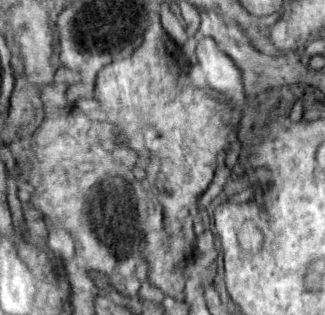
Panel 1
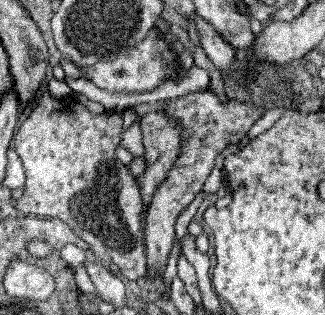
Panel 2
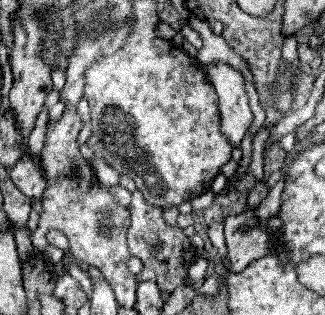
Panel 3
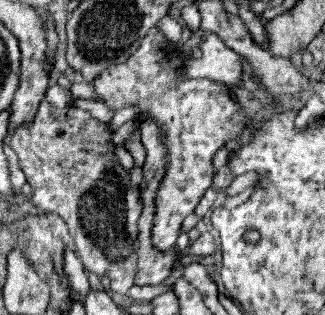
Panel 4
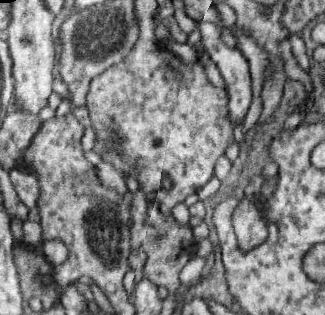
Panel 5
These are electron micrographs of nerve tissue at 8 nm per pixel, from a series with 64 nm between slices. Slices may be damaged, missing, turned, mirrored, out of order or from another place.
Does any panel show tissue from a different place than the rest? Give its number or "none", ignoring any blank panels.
none

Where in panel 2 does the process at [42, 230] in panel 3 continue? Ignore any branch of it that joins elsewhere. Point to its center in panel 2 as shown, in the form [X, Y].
[70, 167]

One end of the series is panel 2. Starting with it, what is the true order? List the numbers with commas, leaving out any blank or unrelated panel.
2, 4, 1, 5, 3

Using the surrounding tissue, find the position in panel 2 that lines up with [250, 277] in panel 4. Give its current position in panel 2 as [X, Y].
[245, 278]

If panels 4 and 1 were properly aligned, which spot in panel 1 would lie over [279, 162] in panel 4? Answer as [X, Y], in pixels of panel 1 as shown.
[277, 158]

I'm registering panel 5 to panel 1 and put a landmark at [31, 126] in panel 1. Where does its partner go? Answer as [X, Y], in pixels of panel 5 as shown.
[27, 131]

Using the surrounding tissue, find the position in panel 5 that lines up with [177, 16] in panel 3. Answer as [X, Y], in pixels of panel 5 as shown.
[178, 25]

